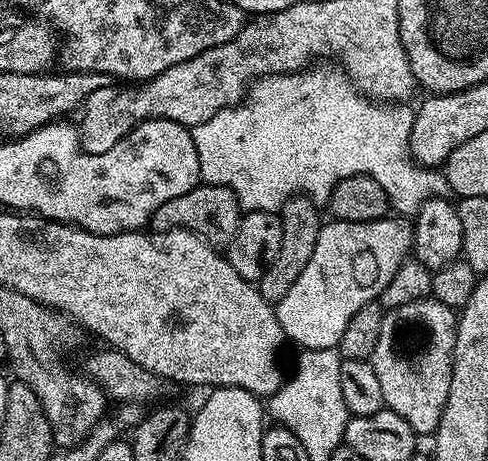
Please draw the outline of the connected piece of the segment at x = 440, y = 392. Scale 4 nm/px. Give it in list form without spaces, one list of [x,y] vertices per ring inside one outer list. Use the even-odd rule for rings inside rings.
[[[432,297],[391,307],[383,317],[379,341],[375,341],[371,362],[383,389],[385,407],[399,413],[418,437],[436,432],[443,405],[447,405],[447,393],[451,393],[457,316],[454,308]]]

